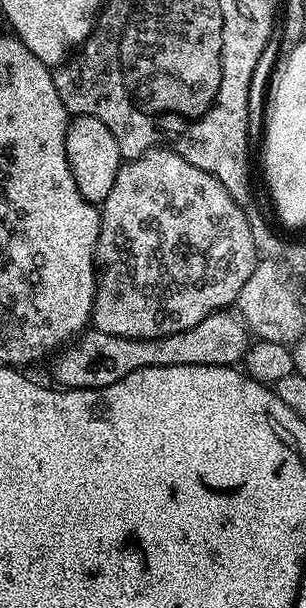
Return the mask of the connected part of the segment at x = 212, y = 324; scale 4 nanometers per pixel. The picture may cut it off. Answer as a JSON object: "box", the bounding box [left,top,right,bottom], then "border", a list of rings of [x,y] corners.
{"box":[51,312,250,390],"border":[[[221,312],[206,316],[202,324],[194,324],[194,328],[186,328],[186,332],[174,332],[161,338],[123,338],[110,336],[106,332],[98,332],[89,328],[79,338],[68,343],[51,359],[52,378],[57,387],[70,390],[95,390],[98,386],[109,386],[130,372],[138,372],[142,368],[170,368],[171,366],[230,366],[243,363],[244,353],[248,351],[250,335],[248,327],[232,312]]]}

